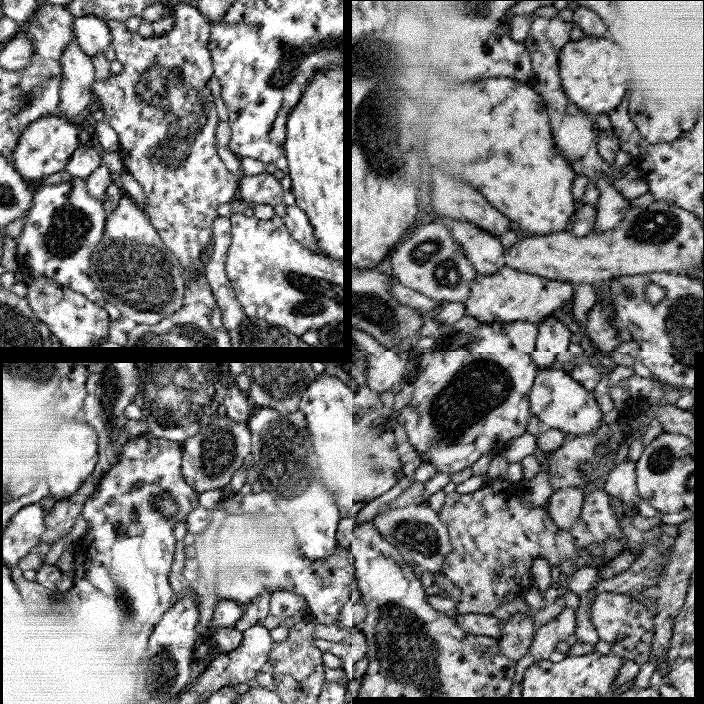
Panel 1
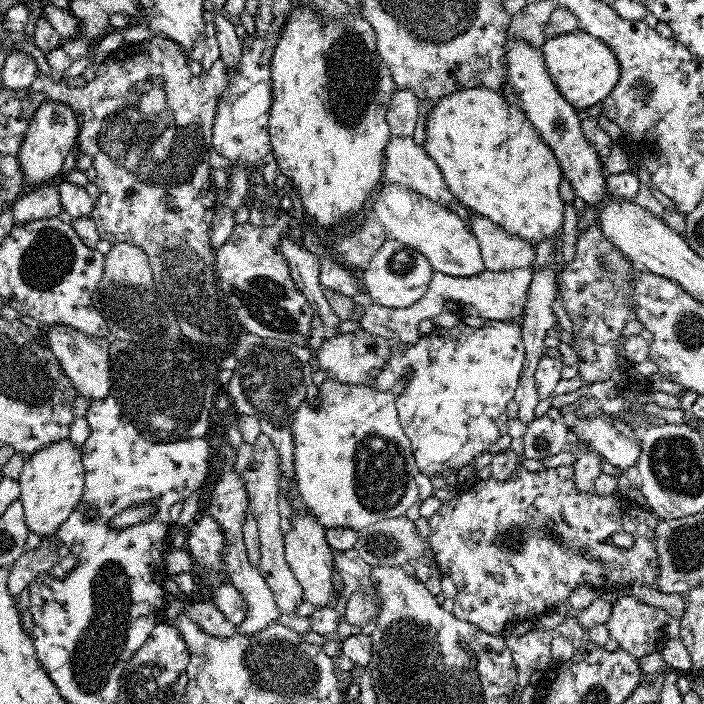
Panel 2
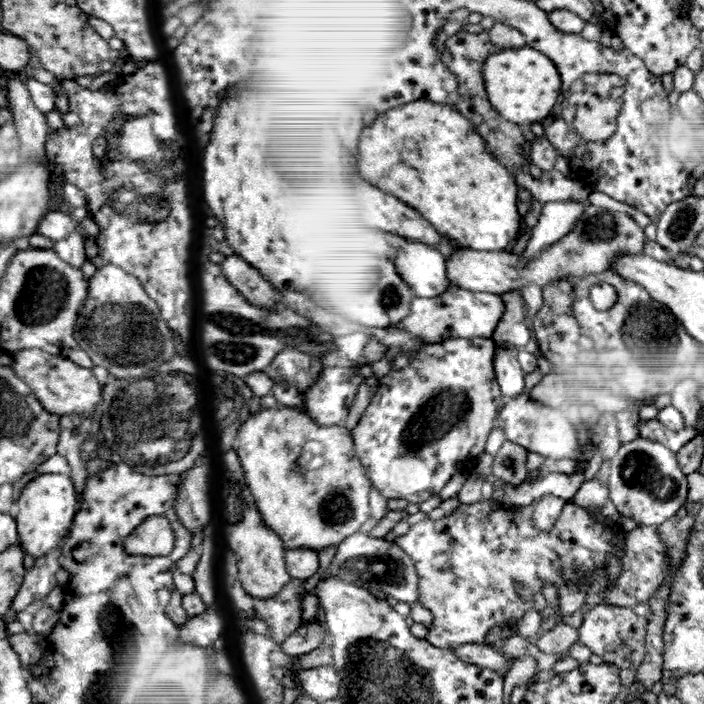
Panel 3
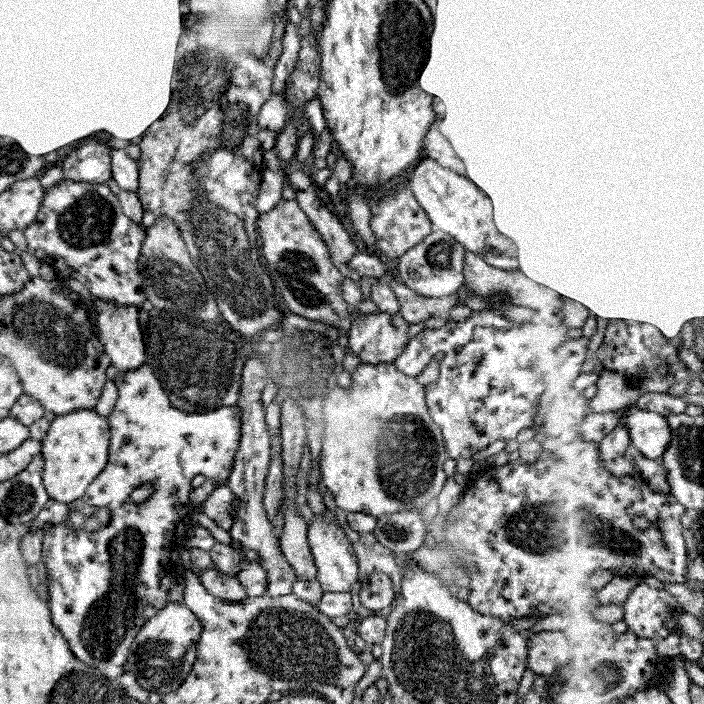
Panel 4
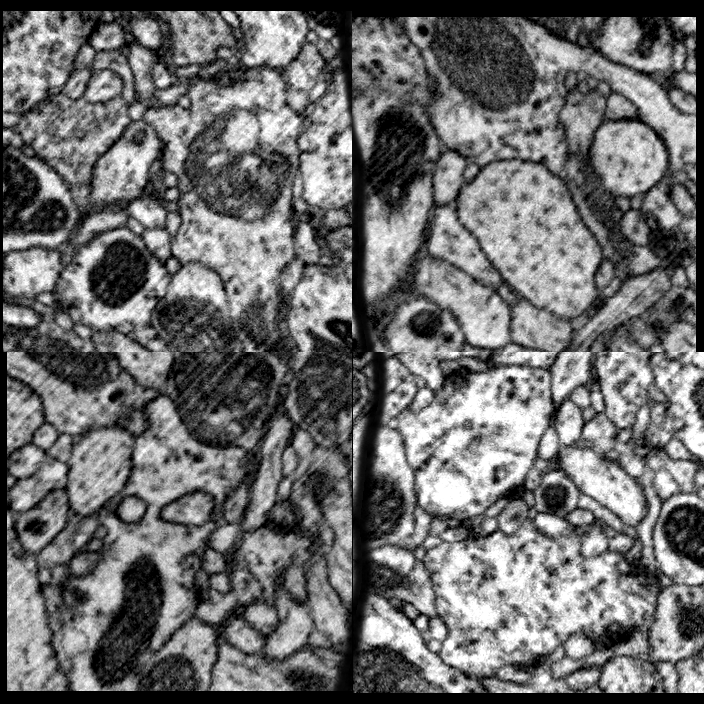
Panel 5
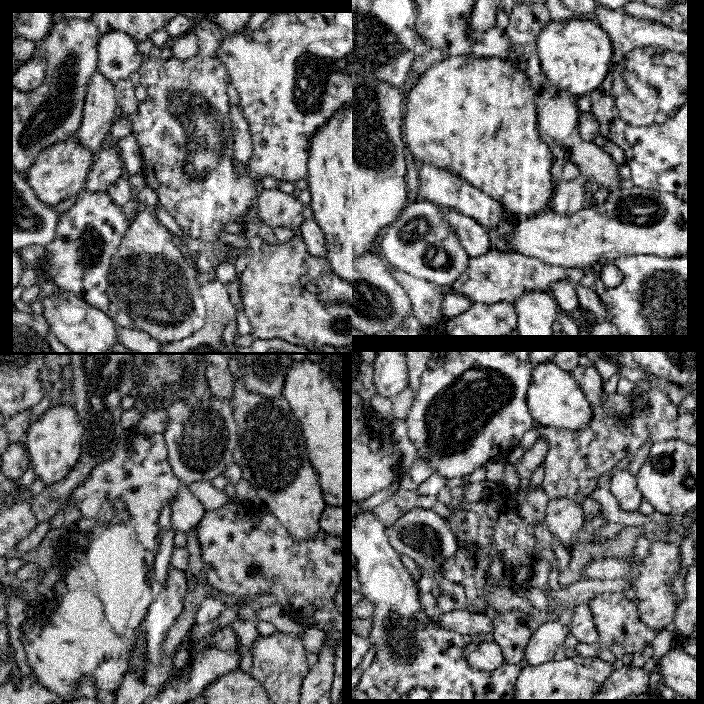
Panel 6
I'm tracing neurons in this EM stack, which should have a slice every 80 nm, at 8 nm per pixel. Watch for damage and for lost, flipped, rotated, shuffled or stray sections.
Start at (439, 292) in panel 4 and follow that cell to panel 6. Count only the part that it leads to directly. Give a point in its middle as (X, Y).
(419, 241)

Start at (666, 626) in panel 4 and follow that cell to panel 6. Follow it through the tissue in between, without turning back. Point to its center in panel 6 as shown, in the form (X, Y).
(616, 620)

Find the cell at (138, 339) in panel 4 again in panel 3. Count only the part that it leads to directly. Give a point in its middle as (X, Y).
(62, 388)

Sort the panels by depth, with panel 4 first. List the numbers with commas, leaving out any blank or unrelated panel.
4, 2, 5, 3, 1, 6

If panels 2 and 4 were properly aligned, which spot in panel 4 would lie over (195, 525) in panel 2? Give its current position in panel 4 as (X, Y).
(215, 495)

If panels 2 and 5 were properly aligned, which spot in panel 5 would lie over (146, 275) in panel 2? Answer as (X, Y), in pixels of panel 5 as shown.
(216, 303)

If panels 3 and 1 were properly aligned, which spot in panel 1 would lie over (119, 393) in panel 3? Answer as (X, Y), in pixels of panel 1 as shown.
(134, 338)

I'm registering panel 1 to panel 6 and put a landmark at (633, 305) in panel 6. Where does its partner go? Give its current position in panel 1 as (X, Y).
(648, 324)

